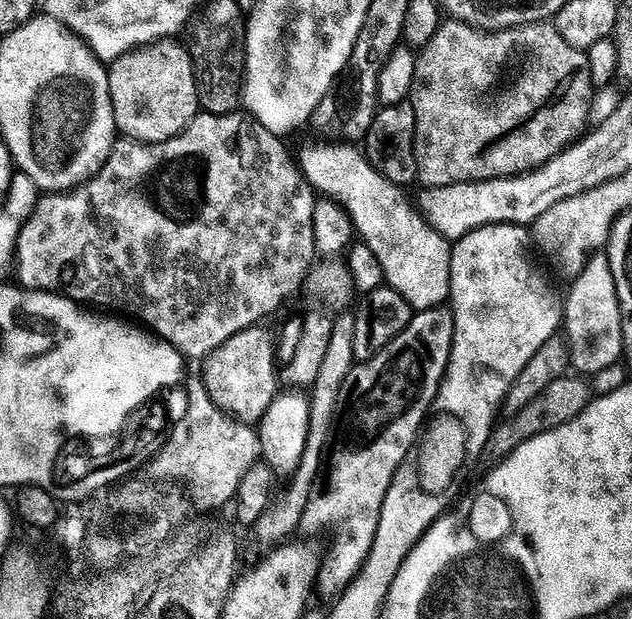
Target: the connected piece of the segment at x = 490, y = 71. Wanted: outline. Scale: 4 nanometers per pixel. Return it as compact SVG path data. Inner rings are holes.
M455 20L443 21L438 28L438 31L432 36L429 43L426 46L421 47L418 54L418 63L416 64L416 76L414 77L414 93L412 95L412 109L416 116L416 132L418 133L418 167L419 177L421 185L426 185L426 188L433 188L435 186L451 186L452 184L460 184L461 182L487 182L493 178L516 178L520 174L528 174L532 170L538 169L544 163L552 161L559 153L565 150L575 140L583 137L584 131L587 129L587 122L589 120L590 104L595 98L596 87L593 80L572 80L572 82L556 82L552 80L550 76L550 25L549 21L540 22L537 24L530 24L530 32L524 34L524 32L511 32L511 30L480 30L477 26L469 26L467 22L458 22Z

